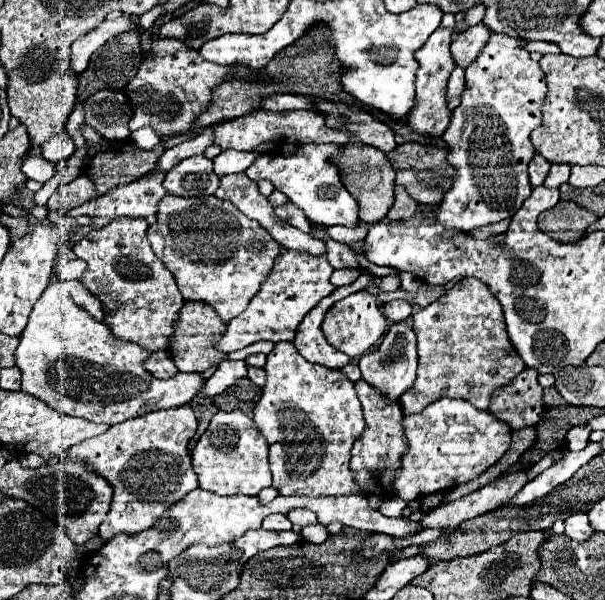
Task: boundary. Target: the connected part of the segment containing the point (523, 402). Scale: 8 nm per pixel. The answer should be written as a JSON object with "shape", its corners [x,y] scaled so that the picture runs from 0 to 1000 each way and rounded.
{"shape":[[[869,612],[850,635],[826,648],[810,672],[810,688],[840,705],[846,718],[863,712],[886,712],[902,688],[902,675],[896,672],[896,645],[886,635],[886,615]]]}

